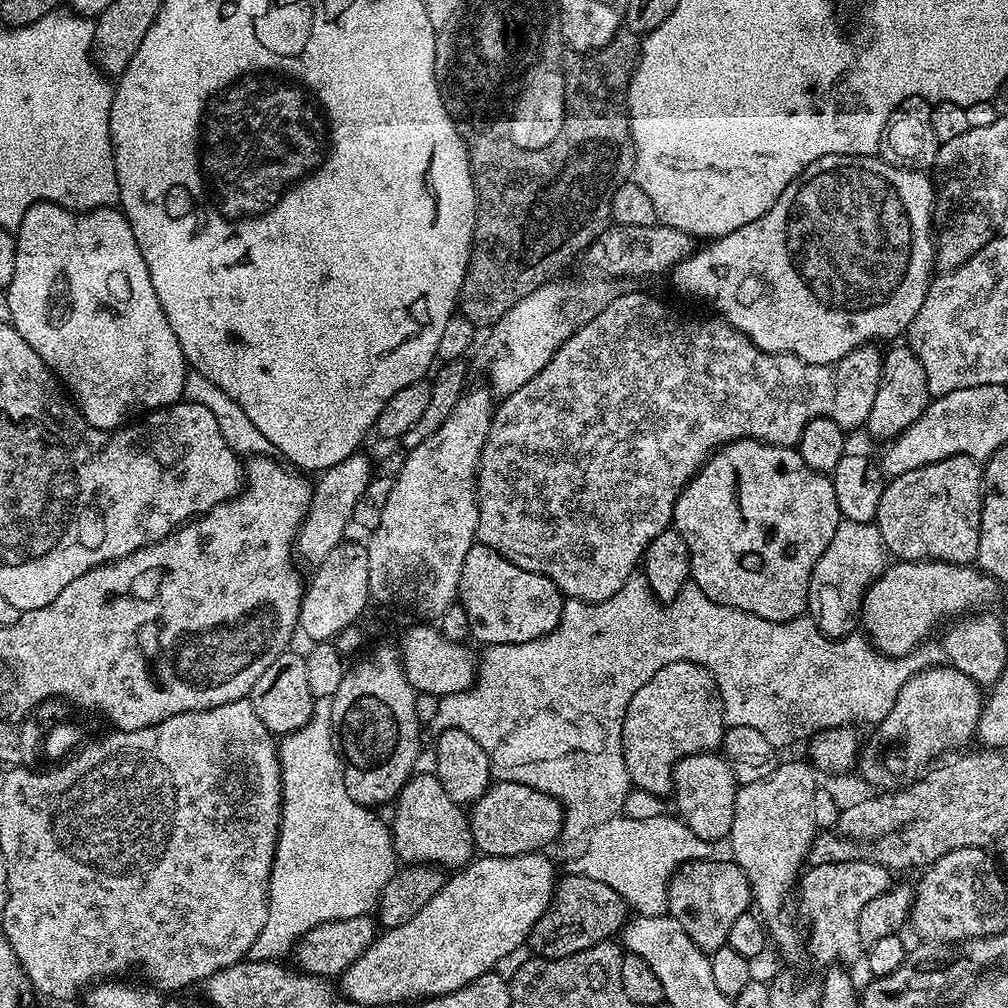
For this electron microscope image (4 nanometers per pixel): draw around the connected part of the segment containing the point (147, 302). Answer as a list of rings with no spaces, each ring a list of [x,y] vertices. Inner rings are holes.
[[[37,202],[26,210],[17,228],[20,229],[15,229],[14,232],[16,238],[14,278],[6,289],[10,306],[10,323],[18,330],[18,334],[22,334],[22,338],[26,338],[26,342],[30,342],[34,354],[38,354],[38,358],[46,362],[52,375],[67,389],[76,407],[86,418],[89,427],[119,430],[131,421],[128,420],[131,416],[151,414],[157,408],[166,408],[169,404],[177,403],[184,395],[184,380],[188,376],[189,369],[182,354],[182,346],[178,346],[178,338],[174,338],[174,330],[170,330],[170,322],[166,322],[162,302],[158,302],[158,294],[154,294],[154,282],[150,282],[150,270],[146,270],[146,258],[142,258],[142,250],[138,250],[134,230],[130,230],[130,222],[123,211],[109,206],[86,212],[73,212],[70,208],[63,208],[61,204]]]

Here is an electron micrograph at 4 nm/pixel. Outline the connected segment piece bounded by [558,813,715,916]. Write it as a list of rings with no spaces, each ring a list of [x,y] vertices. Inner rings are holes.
[[[617,813],[610,819],[600,820],[596,825],[598,838],[592,838],[586,844],[576,844],[567,853],[561,854],[560,860],[558,859],[561,871],[565,875],[584,876],[605,882],[637,915],[665,915],[668,910],[669,882],[676,869],[690,861],[707,860],[715,855],[713,843],[700,838],[686,826],[683,819],[670,816],[665,814],[658,818],[630,819]]]

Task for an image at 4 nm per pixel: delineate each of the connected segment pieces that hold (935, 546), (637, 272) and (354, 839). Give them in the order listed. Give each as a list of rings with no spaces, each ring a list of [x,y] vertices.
[[[951,456],[922,466],[918,470],[906,470],[906,474],[893,476],[882,490],[882,502],[878,502],[875,526],[882,534],[882,542],[897,561],[944,560],[948,564],[971,565],[978,554],[980,537],[980,512],[984,509],[984,474],[981,461],[969,456]]]
[[[657,222],[654,226],[622,226],[613,223],[591,246],[586,259],[604,278],[612,276],[650,276],[654,272],[667,273],[694,251],[693,237],[669,224]]]
[[[331,699],[316,700],[312,706],[310,722],[306,722],[306,726],[288,733],[287,736],[279,741],[278,747],[280,750],[280,773],[282,774],[282,782],[284,783],[284,805],[282,806],[282,814],[280,815],[280,837],[276,843],[276,853],[274,854],[272,873],[270,874],[270,882],[268,883],[266,926],[262,926],[262,934],[258,934],[254,946],[250,946],[247,955],[247,959],[249,960],[271,960],[273,962],[279,961],[284,957],[282,955],[286,952],[291,953],[295,949],[300,937],[305,936],[310,930],[314,930],[314,926],[318,926],[322,922],[334,922],[342,918],[354,918],[355,916],[363,916],[371,913],[374,908],[374,902],[379,901],[380,892],[386,886],[386,882],[390,882],[390,878],[396,875],[398,871],[398,857],[392,845],[392,834],[389,825],[385,821],[383,824],[376,817],[377,813],[373,809],[368,808],[364,804],[354,802],[354,798],[350,798],[350,794],[346,790],[344,771],[340,765],[340,756],[336,753],[336,742],[332,738]]]

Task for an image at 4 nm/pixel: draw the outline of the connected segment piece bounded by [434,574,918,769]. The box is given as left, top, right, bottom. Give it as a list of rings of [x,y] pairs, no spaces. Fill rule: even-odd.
[[[633,574],[631,578],[610,598],[606,598],[597,604],[586,604],[582,600],[565,599],[562,618],[558,626],[550,634],[542,638],[534,638],[530,642],[518,642],[517,644],[490,644],[483,649],[482,655],[478,660],[476,670],[476,683],[467,692],[450,694],[449,696],[439,697],[437,702],[437,718],[435,727],[443,730],[446,728],[457,728],[470,734],[475,742],[484,748],[491,762],[497,769],[499,768],[520,768],[526,764],[538,764],[550,760],[566,758],[566,750],[572,748],[586,748],[586,750],[598,750],[604,748],[606,744],[614,742],[618,738],[618,730],[622,730],[622,722],[626,718],[626,706],[630,706],[630,698],[641,686],[646,686],[662,666],[670,666],[674,662],[690,662],[700,664],[707,672],[712,673],[716,679],[717,686],[720,687],[720,697],[724,703],[724,722],[728,728],[738,726],[748,726],[758,730],[762,737],[766,738],[777,750],[783,749],[783,744],[791,742],[795,736],[800,736],[804,732],[804,724],[811,730],[823,730],[825,728],[838,728],[849,723],[851,716],[860,715],[868,724],[876,724],[887,721],[890,710],[902,690],[902,686],[907,680],[912,679],[918,671],[915,655],[893,658],[885,656],[882,652],[877,652],[871,643],[863,635],[849,634],[838,640],[830,640],[824,636],[818,626],[807,615],[799,616],[796,620],[787,620],[779,624],[770,622],[766,618],[758,618],[749,612],[734,610],[730,606],[722,606],[697,588],[695,584],[689,582],[684,585],[683,590],[672,600],[661,602],[656,599],[656,595],[650,590],[648,580],[643,574]]]

